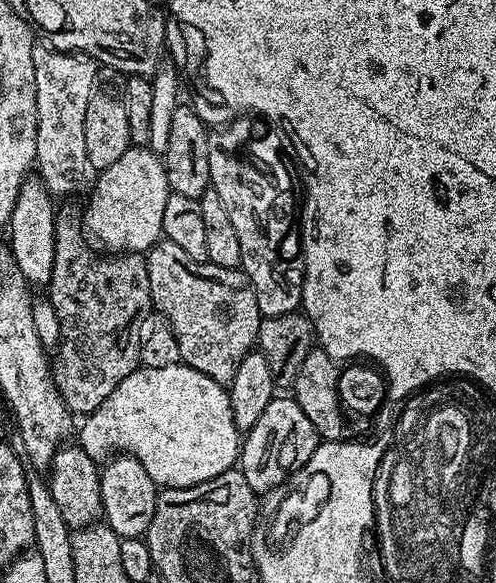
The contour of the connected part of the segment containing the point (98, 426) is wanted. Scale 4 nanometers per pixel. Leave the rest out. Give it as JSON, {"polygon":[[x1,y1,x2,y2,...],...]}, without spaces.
{"polygon":[[181,362,166,365,166,369,150,369,143,365,137,367,116,386,106,401,102,401,100,408,91,411,81,423,84,424,78,427,78,446,90,458,104,461,117,453,133,455,142,469,146,469,146,473,150,473,155,483,164,489,193,487,233,470,242,446,242,432,234,425,228,387]]}

